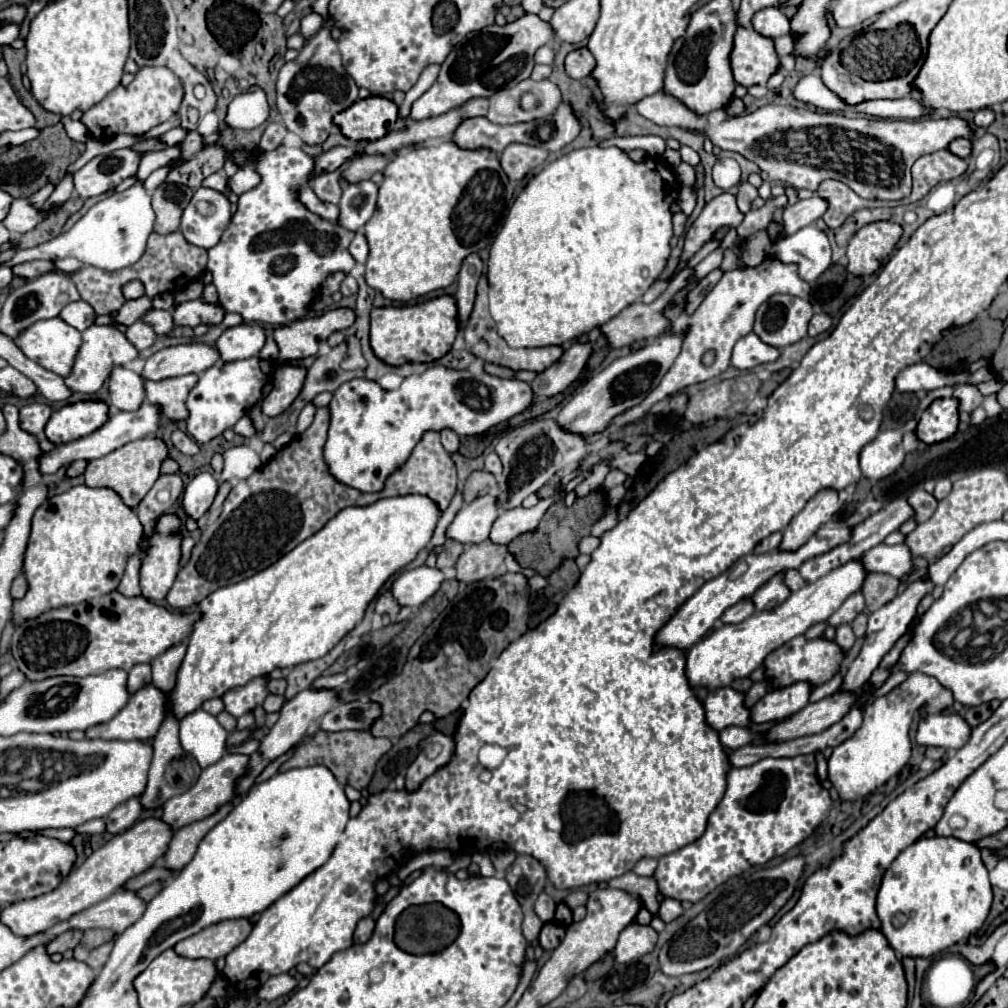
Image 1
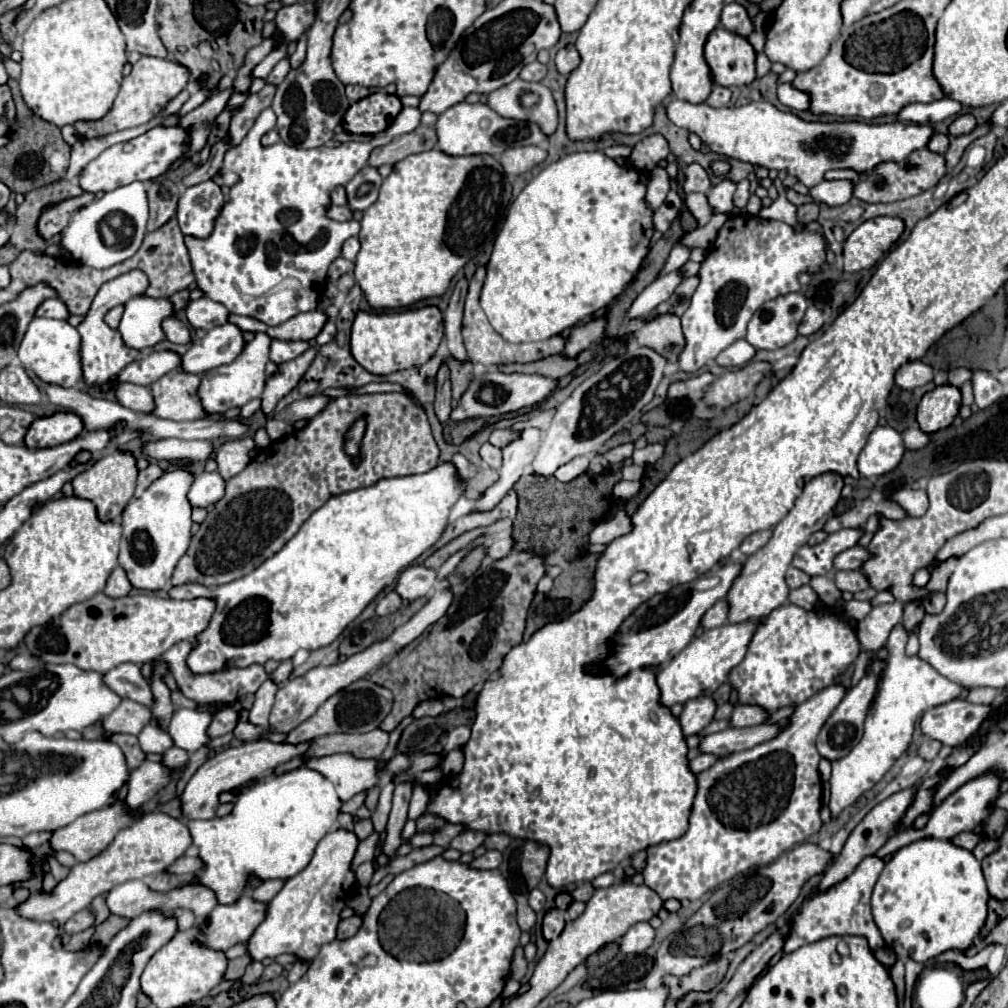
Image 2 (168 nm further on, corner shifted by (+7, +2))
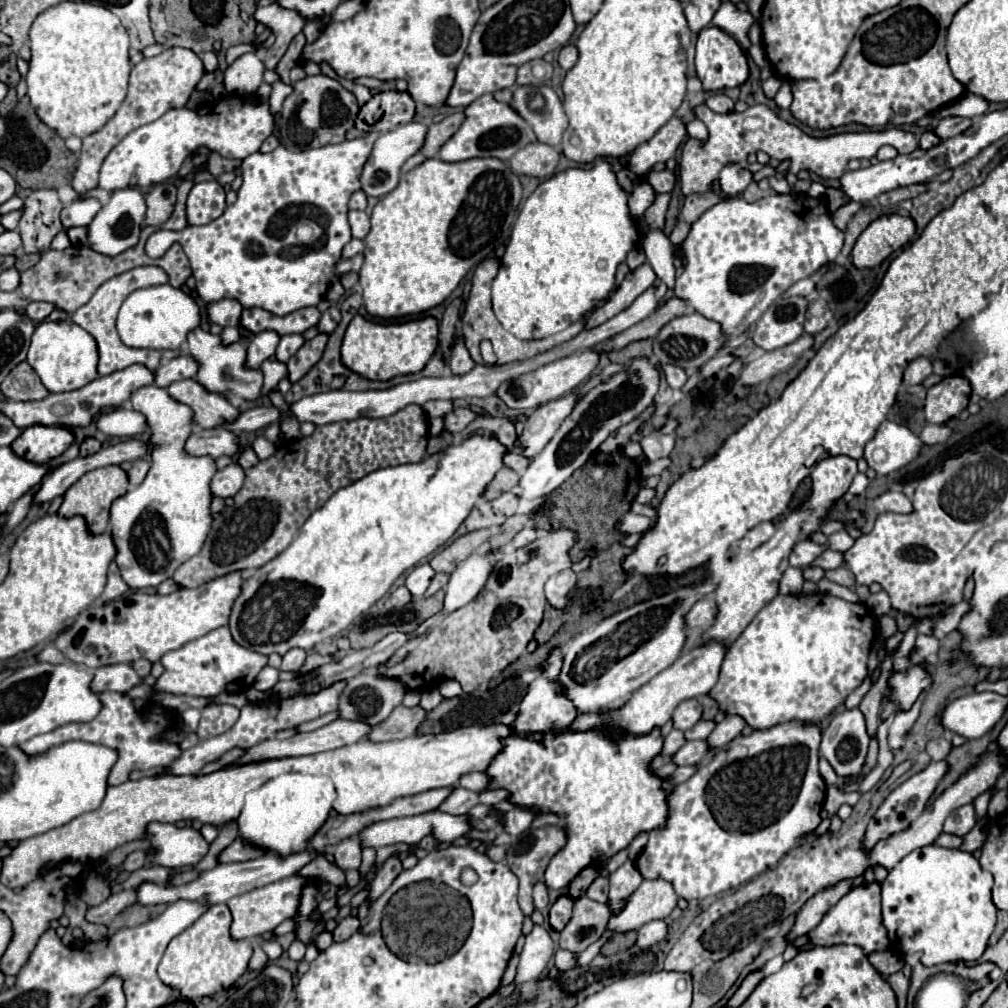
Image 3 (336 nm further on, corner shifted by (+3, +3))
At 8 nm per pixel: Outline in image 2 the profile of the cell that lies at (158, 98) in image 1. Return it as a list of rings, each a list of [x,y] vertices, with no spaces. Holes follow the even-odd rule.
[[[141,57],[133,65],[133,71],[123,79],[121,91],[113,103],[113,109],[99,121],[77,123],[75,129],[81,137],[93,139],[93,137],[101,137],[101,135],[109,135],[109,133],[115,133],[121,129],[129,129],[129,127],[149,123],[153,117],[157,117],[165,109],[165,105],[179,91],[185,89],[187,81],[189,81],[189,69],[183,67],[181,63],[173,63],[169,59],[159,59],[159,57]]]

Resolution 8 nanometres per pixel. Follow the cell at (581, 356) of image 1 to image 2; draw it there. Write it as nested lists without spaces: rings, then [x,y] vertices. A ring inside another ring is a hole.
[[[597,317],[597,319],[591,319],[583,325],[575,325],[567,337],[567,343],[565,343],[565,351],[563,355],[567,357],[575,357],[577,353],[581,353],[583,349],[595,345],[599,341],[599,337],[603,335],[605,331],[605,325],[607,325],[607,317]]]

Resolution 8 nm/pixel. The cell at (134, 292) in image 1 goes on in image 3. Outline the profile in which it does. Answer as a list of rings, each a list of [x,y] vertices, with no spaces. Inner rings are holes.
[[[141,266],[141,268],[133,268],[129,272],[123,272],[111,280],[107,280],[95,294],[93,298],[81,306],[77,312],[73,312],[71,320],[75,324],[79,324],[83,330],[87,330],[95,342],[97,342],[97,348],[99,348],[99,364],[97,364],[97,372],[101,376],[105,374],[113,374],[117,370],[123,370],[131,364],[145,364],[149,370],[155,370],[159,366],[159,358],[161,354],[157,350],[145,350],[145,348],[129,348],[121,342],[119,334],[117,334],[117,328],[115,328],[115,320],[117,320],[117,315],[123,300],[139,290],[139,288],[149,288],[149,286],[157,286],[157,284],[165,284],[167,282],[167,274],[157,268],[157,266]]]

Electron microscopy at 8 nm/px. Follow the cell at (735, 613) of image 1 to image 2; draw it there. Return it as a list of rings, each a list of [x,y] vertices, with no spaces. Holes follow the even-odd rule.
[[[725,599],[717,601],[703,617],[701,617],[701,627],[705,629],[713,629],[713,627],[719,627],[727,621],[727,611],[729,611],[729,605]]]

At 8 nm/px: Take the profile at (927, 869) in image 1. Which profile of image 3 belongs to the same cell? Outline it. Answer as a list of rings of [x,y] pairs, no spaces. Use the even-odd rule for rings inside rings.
[[[935,844],[913,850],[889,870],[889,876],[881,884],[883,926],[889,932],[893,950],[901,954],[921,954],[921,964],[925,966],[953,960],[977,960],[985,952],[997,920],[997,908],[991,900],[991,886],[993,876],[985,872],[977,858],[965,850],[941,848]]]

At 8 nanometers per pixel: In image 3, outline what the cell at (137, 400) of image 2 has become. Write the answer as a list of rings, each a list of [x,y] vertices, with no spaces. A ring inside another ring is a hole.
[[[155,384],[143,386],[131,394],[129,402],[135,410],[139,410],[141,414],[147,416],[147,424],[151,430],[149,444],[151,444],[153,462],[151,462],[151,470],[149,470],[147,478],[143,480],[143,484],[139,484],[137,488],[129,490],[125,496],[121,496],[113,502],[113,506],[111,506],[111,534],[115,538],[115,546],[119,548],[115,562],[121,570],[123,580],[129,584],[129,588],[139,590],[139,588],[159,586],[163,580],[171,578],[173,572],[185,560],[189,560],[191,556],[195,556],[201,550],[201,546],[207,538],[207,532],[211,528],[209,480],[213,478],[217,468],[215,468],[213,458],[209,458],[209,456],[195,458],[183,450],[183,444],[185,444],[187,436],[191,434],[193,416],[191,416],[191,410],[185,404],[173,400],[165,388],[159,388]]]

